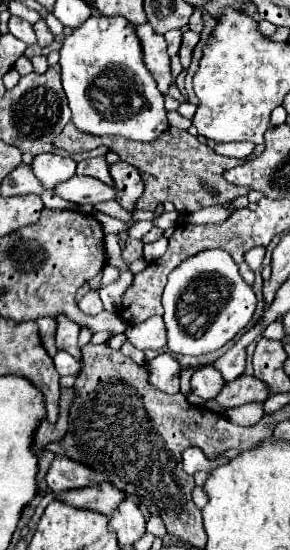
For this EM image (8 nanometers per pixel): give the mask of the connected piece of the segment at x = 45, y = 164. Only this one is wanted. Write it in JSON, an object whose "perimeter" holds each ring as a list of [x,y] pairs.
{"perimeter":[[[48,152],[34,158],[32,170],[44,188],[52,188],[56,182],[64,182],[76,174],[76,162],[70,156]]]}

